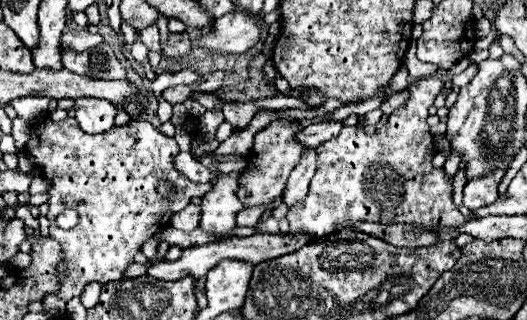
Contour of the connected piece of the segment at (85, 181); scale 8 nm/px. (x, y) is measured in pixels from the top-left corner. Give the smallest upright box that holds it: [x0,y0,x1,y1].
[27,118,213,302]

